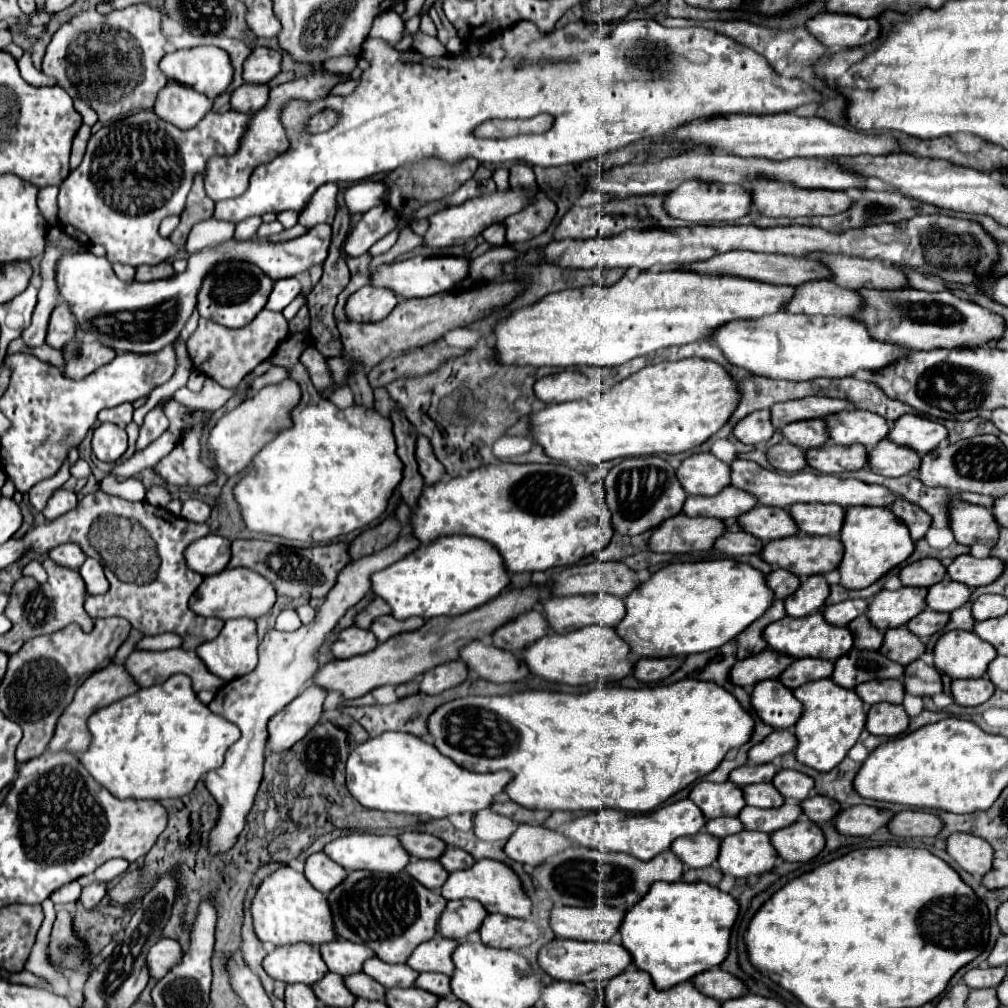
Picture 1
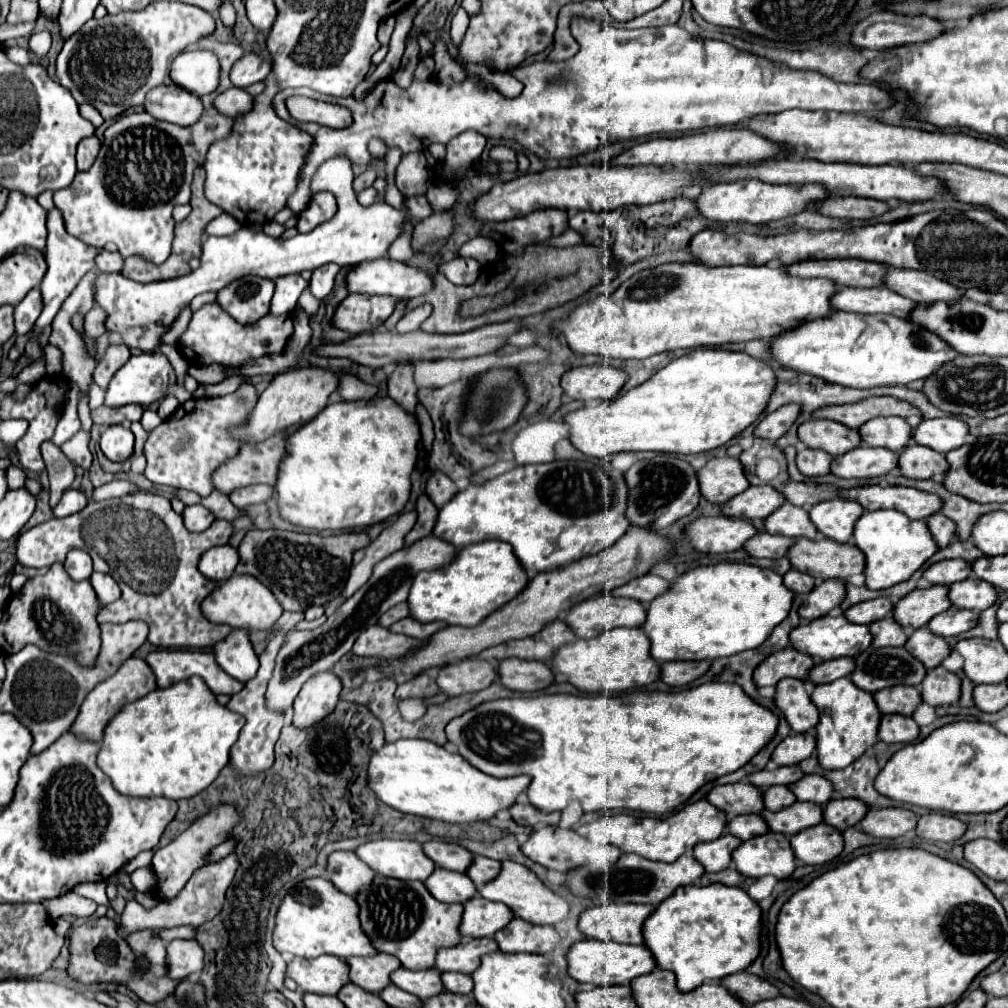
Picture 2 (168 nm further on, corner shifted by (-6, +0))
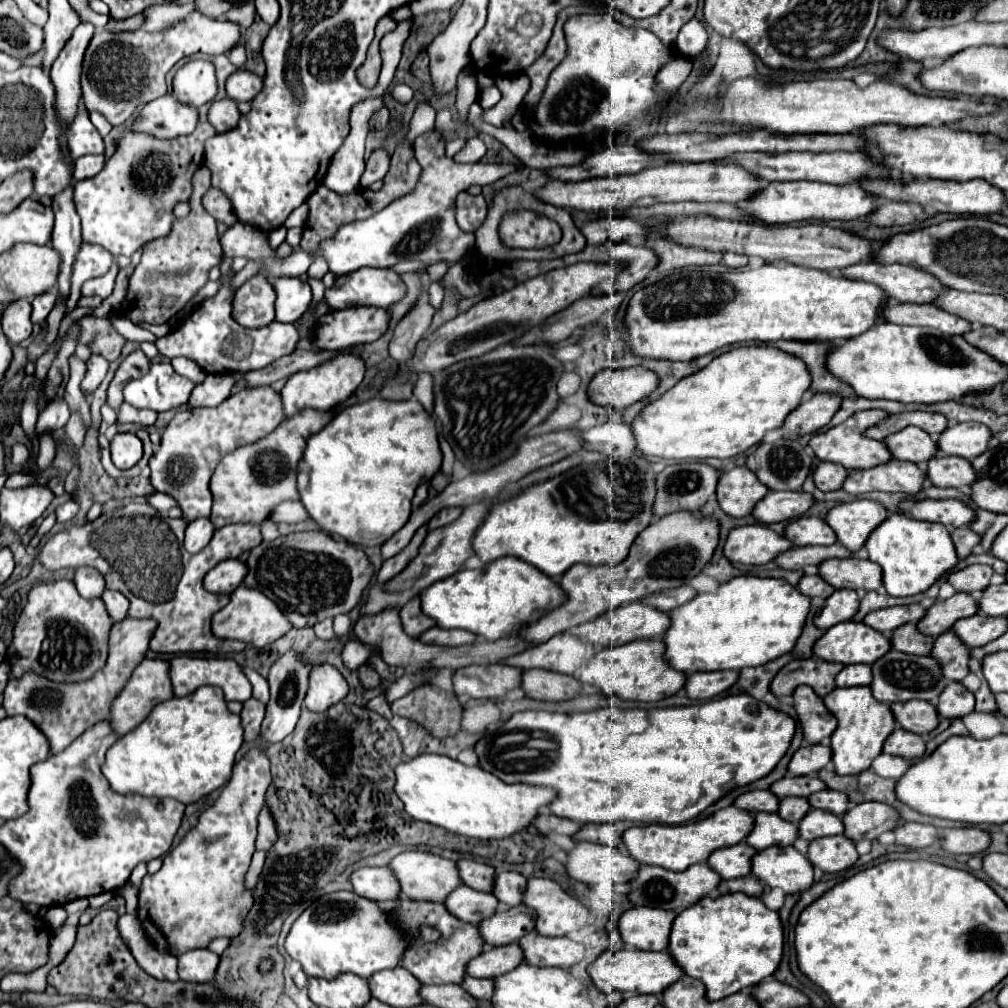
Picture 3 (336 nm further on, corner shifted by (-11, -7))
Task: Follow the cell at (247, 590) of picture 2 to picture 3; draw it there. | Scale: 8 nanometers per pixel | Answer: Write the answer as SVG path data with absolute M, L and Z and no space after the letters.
M239 585L231 593L231 601L213 615L213 633L221 639L239 639L243 643L249 643L253 647L265 647L279 637L283 637L291 629L289 619L257 589L249 589L245 585Z

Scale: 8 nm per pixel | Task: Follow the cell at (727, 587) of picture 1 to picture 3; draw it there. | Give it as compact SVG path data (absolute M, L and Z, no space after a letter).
M753 575L733 577L713 593L697 593L683 607L669 613L671 625L663 635L665 661L683 673L743 669L765 665L791 651L805 617L809 597L801 595L783 579L761 579Z

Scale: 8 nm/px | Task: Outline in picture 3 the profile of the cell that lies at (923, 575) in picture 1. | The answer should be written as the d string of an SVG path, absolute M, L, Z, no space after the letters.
M969 565L961 571L955 571L947 577L947 581L957 589L965 593L983 591L989 585L989 577L993 575L993 569L989 565Z

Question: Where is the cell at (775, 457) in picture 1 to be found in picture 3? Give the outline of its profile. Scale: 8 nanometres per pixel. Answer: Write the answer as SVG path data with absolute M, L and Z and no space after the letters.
M819 461L817 467L813 469L813 481L815 481L817 489L821 489L821 491L841 489L845 477L847 477L847 469L843 465L837 465L837 463Z

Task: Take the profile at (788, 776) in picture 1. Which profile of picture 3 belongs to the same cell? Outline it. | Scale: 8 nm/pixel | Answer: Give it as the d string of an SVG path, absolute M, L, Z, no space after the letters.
M823 789L823 791L817 791L813 793L813 797L807 799L811 807L817 807L817 809L825 809L833 815L843 815L849 807L849 799L845 793L841 791L833 791L833 789Z

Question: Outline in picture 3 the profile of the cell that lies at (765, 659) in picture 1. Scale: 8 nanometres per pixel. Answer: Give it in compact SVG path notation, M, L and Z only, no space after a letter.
M819 659L791 661L771 681L771 693L775 697L791 695L795 687L809 685L819 697L825 697L835 689L835 675L843 669L841 663L825 663Z

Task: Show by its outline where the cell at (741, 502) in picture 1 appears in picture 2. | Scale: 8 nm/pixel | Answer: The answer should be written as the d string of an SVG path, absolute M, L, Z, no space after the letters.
M750 486L746 492L726 502L722 506L722 514L732 518L744 518L744 520L766 518L784 502L786 502L784 494L774 490L772 486Z

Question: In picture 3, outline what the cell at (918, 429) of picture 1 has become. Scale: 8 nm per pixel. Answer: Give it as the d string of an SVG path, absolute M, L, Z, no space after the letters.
M955 423L939 435L937 447L941 455L957 455L973 459L987 449L991 431L981 423Z

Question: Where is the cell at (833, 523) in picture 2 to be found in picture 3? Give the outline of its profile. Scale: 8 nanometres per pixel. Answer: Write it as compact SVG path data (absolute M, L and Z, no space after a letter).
M851 501L835 505L825 521L835 531L837 541L851 553L859 551L869 533L887 517L887 509L875 501Z

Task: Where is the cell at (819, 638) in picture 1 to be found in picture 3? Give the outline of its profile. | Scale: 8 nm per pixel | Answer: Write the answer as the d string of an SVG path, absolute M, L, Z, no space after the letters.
M845 621L833 625L821 639L817 639L817 645L813 645L813 655L829 663L843 665L873 663L883 657L889 647L889 639L865 623Z

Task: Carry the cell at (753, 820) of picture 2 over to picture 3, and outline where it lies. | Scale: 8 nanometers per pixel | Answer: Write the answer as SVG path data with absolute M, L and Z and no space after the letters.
M755 813L755 823L745 843L761 851L771 845L793 845L795 839L797 839L795 823L781 821L777 813Z

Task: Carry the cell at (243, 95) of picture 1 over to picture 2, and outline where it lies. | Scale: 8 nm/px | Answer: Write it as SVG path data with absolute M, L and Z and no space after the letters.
M228 88L226 92L214 98L214 108L224 116L236 118L252 108L252 96L242 88Z

